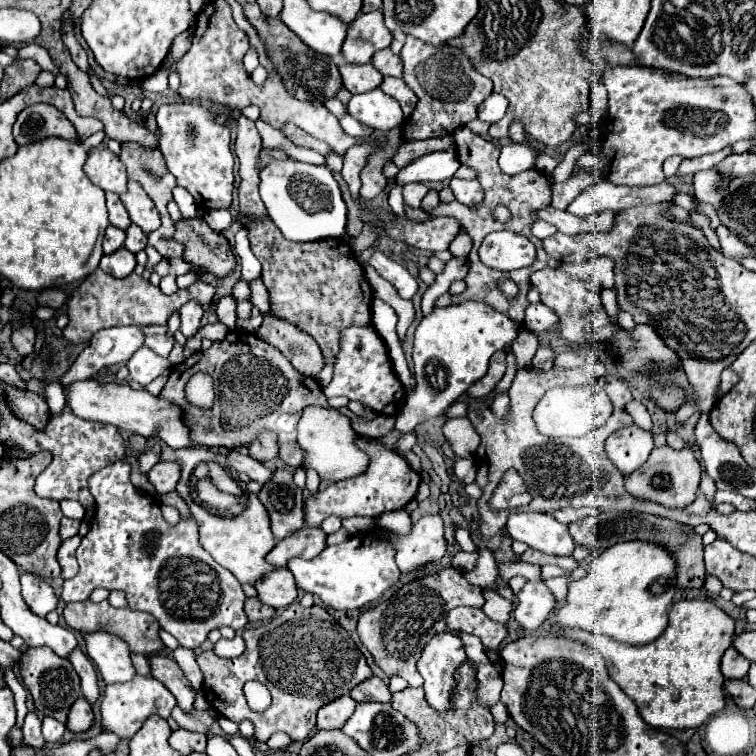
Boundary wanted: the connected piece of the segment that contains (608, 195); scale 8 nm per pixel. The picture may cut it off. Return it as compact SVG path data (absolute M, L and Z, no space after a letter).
M600 180L598 184L588 186L582 190L570 204L568 212L576 216L588 216L606 208L612 210L626 210L640 204L662 204L672 202L678 190L668 182L646 186L646 188L630 188L630 186L616 186L608 180Z

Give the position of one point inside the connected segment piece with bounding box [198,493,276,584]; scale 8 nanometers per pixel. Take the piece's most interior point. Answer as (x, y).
(240, 543)

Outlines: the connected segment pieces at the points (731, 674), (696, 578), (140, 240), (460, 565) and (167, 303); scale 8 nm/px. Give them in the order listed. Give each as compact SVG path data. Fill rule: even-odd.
M732 646L724 652L722 656L722 674L724 678L734 678L734 680L742 680L748 676L748 668L752 662L748 662L748 658L744 658L742 654L738 654Z
M602 512L598 516L588 516L584 520L568 524L568 532L576 546L584 546L588 550L606 550L618 542L626 540L650 540L662 544L678 562L678 586L680 588L702 588L704 586L704 546L702 536L696 534L694 528L684 526L680 522L672 522L668 518L642 514L642 512Z
M132 224L126 230L126 244L124 244L124 248L128 248L132 254L136 254L136 252L146 248L146 234L136 224Z
M477 550L471 553L460 551L452 557L451 563L452 563L452 566L454 566L454 568L458 570L471 571L476 565L478 556L479 554Z
M100 268L88 276L70 296L68 300L68 316L70 322L64 328L64 338L80 344L80 342L90 342L90 338L100 330L100 328L110 328L110 326L150 326L150 324L160 324L166 326L168 316L184 306L188 300L198 300L202 304L210 304L216 294L216 288L206 282L196 282L186 290L178 290L172 296L166 296L160 292L160 288L152 286L138 274L130 274L126 278L112 278L110 274L102 272Z

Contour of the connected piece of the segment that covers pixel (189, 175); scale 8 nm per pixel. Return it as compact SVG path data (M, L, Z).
M198 102L160 106L156 112L156 124L160 150L166 158L168 170L176 176L178 186L186 188L199 206L204 204L210 210L228 210L234 190L234 156L230 150L230 128L216 124L216 114Z

